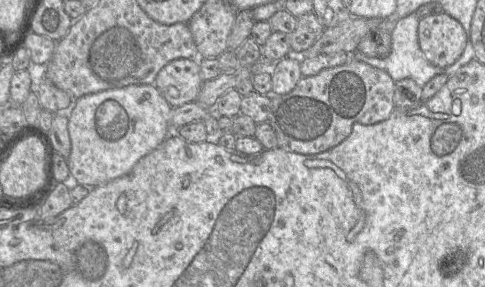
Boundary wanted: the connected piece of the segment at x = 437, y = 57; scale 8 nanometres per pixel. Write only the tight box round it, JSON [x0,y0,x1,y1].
[418,12,467,68]

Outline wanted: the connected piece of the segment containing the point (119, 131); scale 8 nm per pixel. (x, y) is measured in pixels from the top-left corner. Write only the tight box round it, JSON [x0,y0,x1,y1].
[67,84,172,188]

